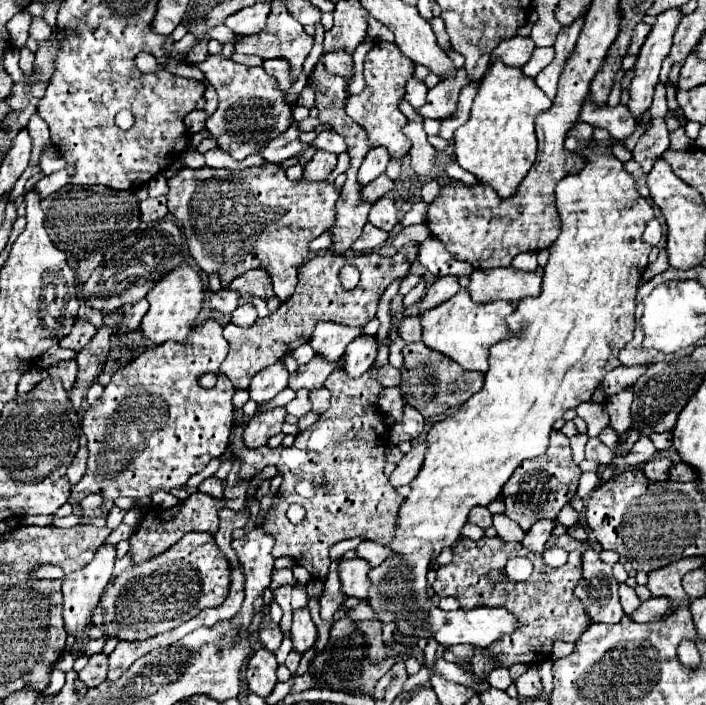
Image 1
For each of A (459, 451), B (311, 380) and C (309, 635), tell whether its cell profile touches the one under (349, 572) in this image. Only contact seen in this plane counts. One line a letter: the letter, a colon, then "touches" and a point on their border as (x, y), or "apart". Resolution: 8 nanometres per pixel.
A: touches (370, 582)
B: apart
C: apart

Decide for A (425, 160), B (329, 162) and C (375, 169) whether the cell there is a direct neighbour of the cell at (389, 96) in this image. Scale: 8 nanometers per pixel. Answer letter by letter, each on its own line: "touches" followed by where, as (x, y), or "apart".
A: touches (405, 125)
B: apart
C: touches (385, 148)

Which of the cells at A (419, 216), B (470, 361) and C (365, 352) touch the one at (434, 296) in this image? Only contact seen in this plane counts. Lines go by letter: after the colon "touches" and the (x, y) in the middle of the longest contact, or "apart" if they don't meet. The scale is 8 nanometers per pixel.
A: apart
B: touches (440, 302)
C: apart

